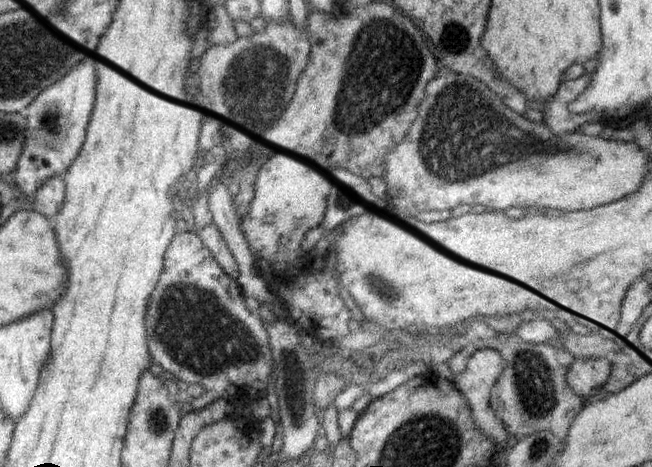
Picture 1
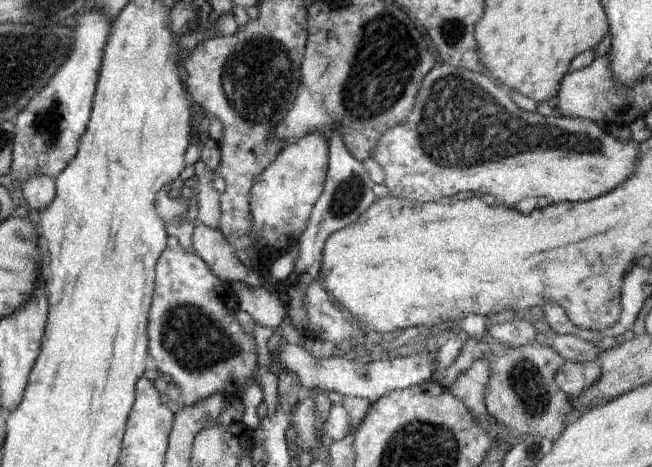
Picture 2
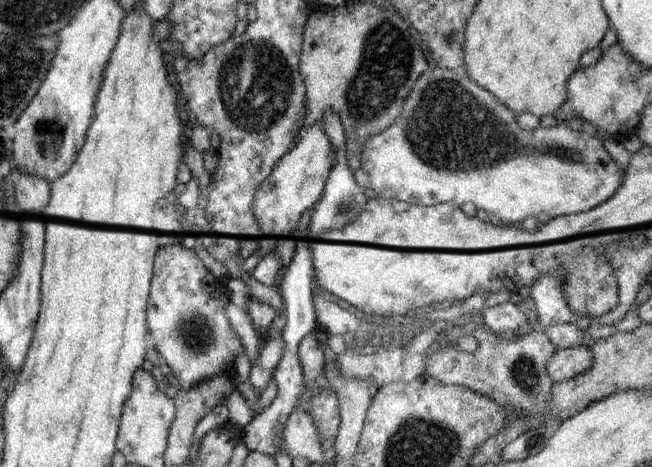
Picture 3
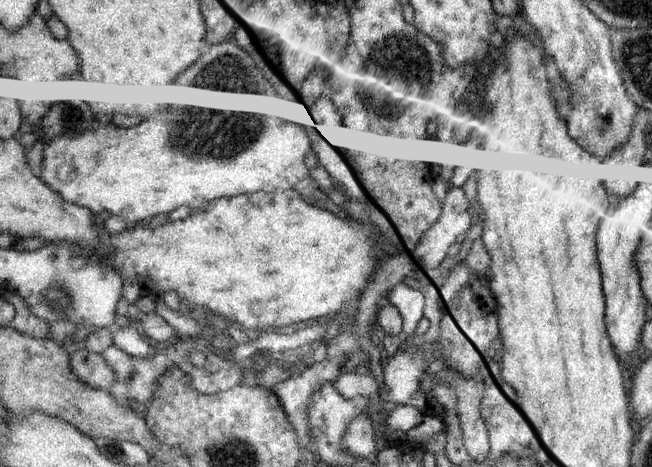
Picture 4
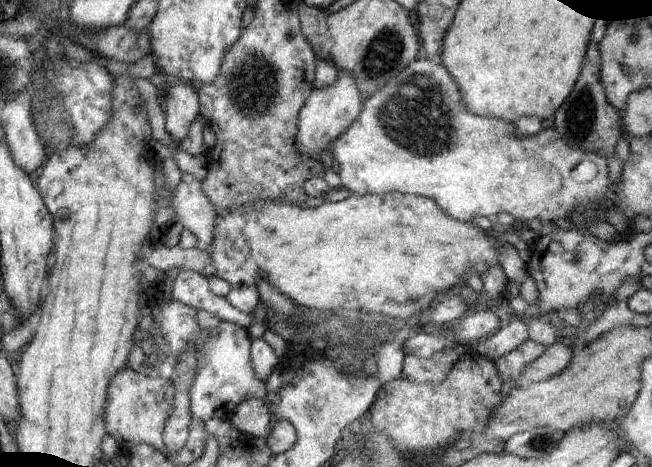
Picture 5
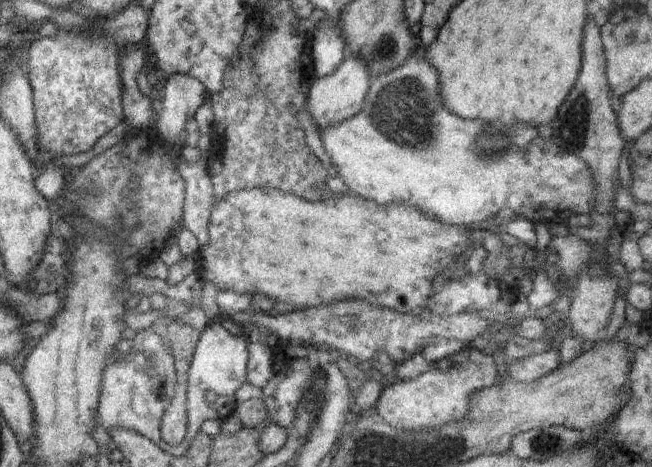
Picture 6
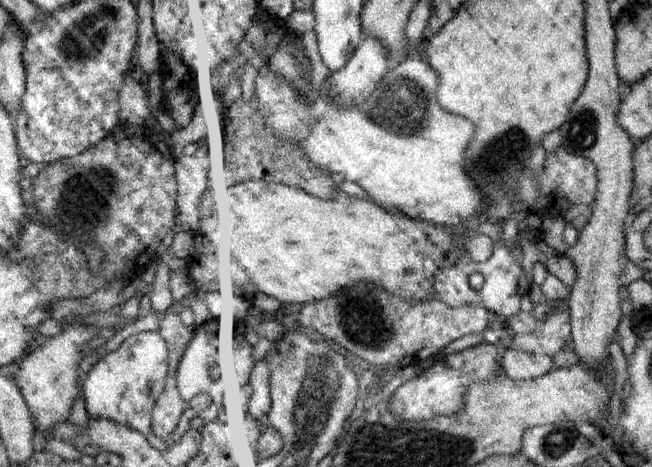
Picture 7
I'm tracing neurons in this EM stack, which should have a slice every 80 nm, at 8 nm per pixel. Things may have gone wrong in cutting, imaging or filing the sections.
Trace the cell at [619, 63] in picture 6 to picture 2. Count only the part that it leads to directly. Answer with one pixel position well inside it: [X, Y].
[591, 94]

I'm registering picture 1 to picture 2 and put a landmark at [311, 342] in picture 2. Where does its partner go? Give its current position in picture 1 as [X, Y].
[315, 335]

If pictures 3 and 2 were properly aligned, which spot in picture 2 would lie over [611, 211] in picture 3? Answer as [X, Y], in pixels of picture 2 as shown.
[611, 198]

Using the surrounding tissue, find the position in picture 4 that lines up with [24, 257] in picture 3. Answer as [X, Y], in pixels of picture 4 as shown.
[620, 280]

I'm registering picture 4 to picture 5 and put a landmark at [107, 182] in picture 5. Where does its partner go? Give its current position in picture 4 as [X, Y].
[535, 191]

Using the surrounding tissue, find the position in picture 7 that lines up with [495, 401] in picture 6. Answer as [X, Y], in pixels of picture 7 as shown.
[503, 400]

